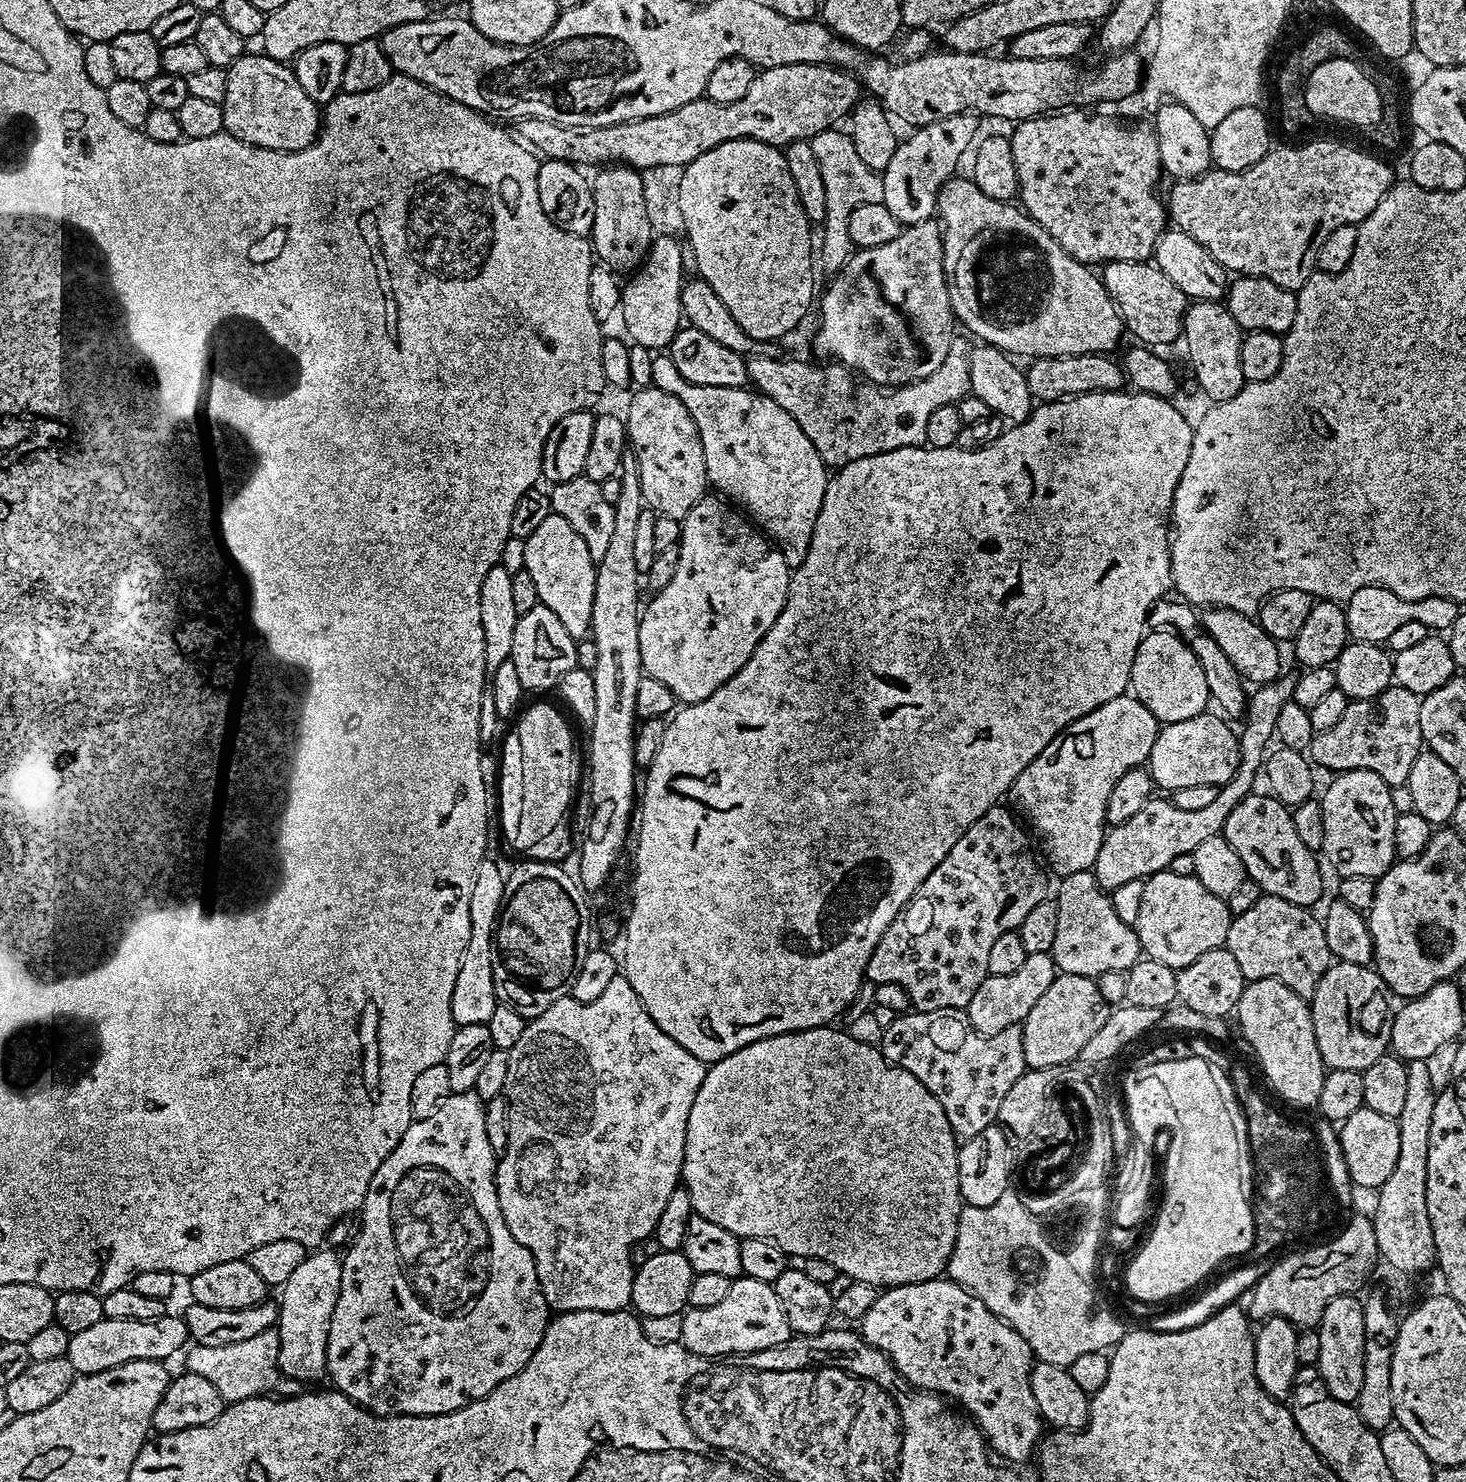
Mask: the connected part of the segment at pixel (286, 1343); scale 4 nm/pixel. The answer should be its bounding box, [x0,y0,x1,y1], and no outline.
[278,1250,342,1380]

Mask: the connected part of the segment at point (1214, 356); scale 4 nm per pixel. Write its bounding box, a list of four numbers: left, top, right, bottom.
[1183,300,1245,402]

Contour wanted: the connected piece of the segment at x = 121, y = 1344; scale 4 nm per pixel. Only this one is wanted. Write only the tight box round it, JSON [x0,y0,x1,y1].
[67,1314,188,1376]

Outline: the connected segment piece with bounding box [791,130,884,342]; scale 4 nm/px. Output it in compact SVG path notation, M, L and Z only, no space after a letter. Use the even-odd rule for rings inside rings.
M836 131L819 132L810 141L814 150L814 158L818 158L818 167L822 170L822 183L826 188L826 214L822 221L825 232L822 242L817 243L811 260L812 298L810 306L807 307L806 314L802 314L802 318L798 320L798 326L791 332L793 339L800 338L808 340L808 342L815 339L816 332L820 329L821 296L831 281L830 276L847 265L854 250L848 230L850 214L858 207L866 206L867 203L884 202L884 195L882 194L883 175L870 170L870 166L866 166L866 162L862 162L862 158L858 158L858 150L854 150L854 142L847 131Z

